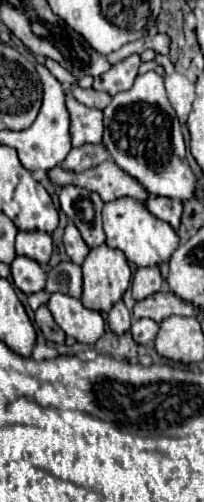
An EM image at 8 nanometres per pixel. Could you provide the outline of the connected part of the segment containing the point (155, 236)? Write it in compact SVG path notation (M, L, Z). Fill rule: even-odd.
M117 198L103 206L103 228L107 236L107 246L121 250L129 262L137 266L161 266L169 262L173 250L179 246L181 238L177 232L159 218L153 218L149 210L135 198Z

